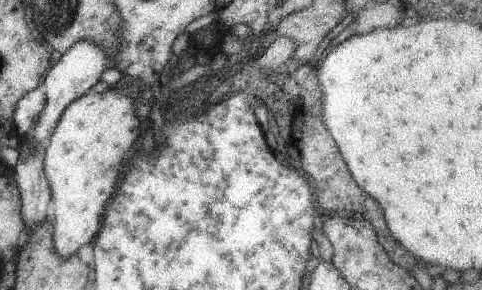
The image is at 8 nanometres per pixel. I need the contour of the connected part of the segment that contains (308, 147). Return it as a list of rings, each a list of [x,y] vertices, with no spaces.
[[[308,63],[298,66],[293,75],[290,76],[292,85],[299,91],[296,96],[296,114],[292,120],[292,142],[300,152],[300,163],[302,170],[307,176],[312,177],[312,199],[314,206],[319,206],[319,210],[329,212],[347,210],[358,212],[367,219],[376,234],[376,241],[382,246],[389,260],[399,268],[410,272],[411,269],[419,265],[418,260],[411,253],[408,253],[390,234],[384,220],[383,211],[378,202],[364,193],[351,178],[335,141],[331,138],[328,130],[324,127],[321,118],[321,91],[316,81],[316,69],[310,68]]]

